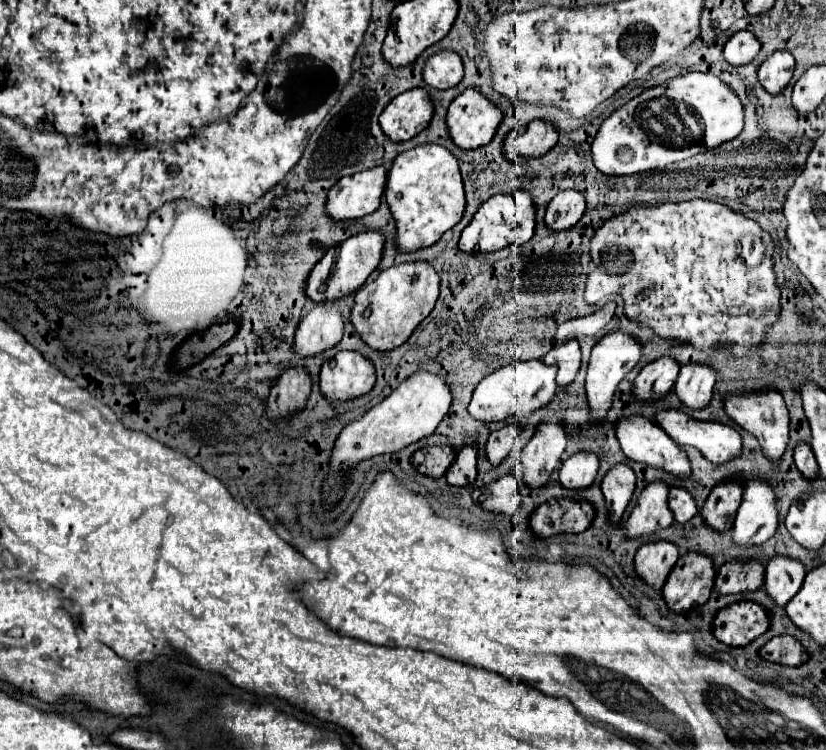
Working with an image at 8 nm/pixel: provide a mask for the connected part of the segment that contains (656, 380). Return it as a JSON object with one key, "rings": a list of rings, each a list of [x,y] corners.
{"rings":[[[659,357],[647,363],[635,379],[633,391],[639,399],[659,399],[675,383],[679,375],[679,363],[673,357]]]}

